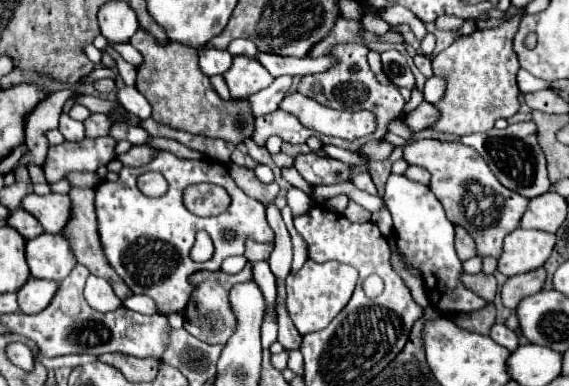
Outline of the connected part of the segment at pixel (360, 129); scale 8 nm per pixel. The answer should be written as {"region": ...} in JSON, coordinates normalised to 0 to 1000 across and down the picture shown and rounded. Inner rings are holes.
{"region":[[[510,241],[496,272],[499,288],[517,293],[527,319],[541,334],[552,334],[566,350],[580,355],[598,355],[608,365],[622,365],[633,355],[643,355],[657,345],[661,334],[661,303],[657,293],[643,282],[598,288],[562,272],[559,262],[527,246],[527,241]]]}

